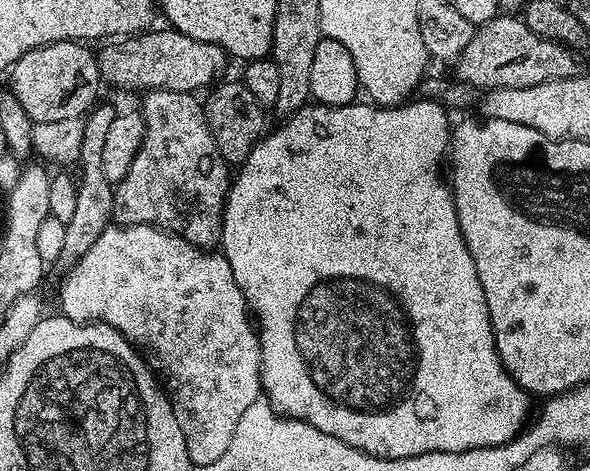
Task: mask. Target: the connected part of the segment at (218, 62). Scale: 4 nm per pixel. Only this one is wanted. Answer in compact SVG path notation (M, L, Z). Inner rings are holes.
M149 29L144 33L122 38L114 42L117 43L114 47L100 52L101 77L106 84L114 83L125 91L138 91L138 93L146 91L197 93L200 92L200 87L208 88L210 84L224 76L221 74L225 71L227 56L219 45L207 41L195 41L195 37L187 37L172 29L153 30Z

